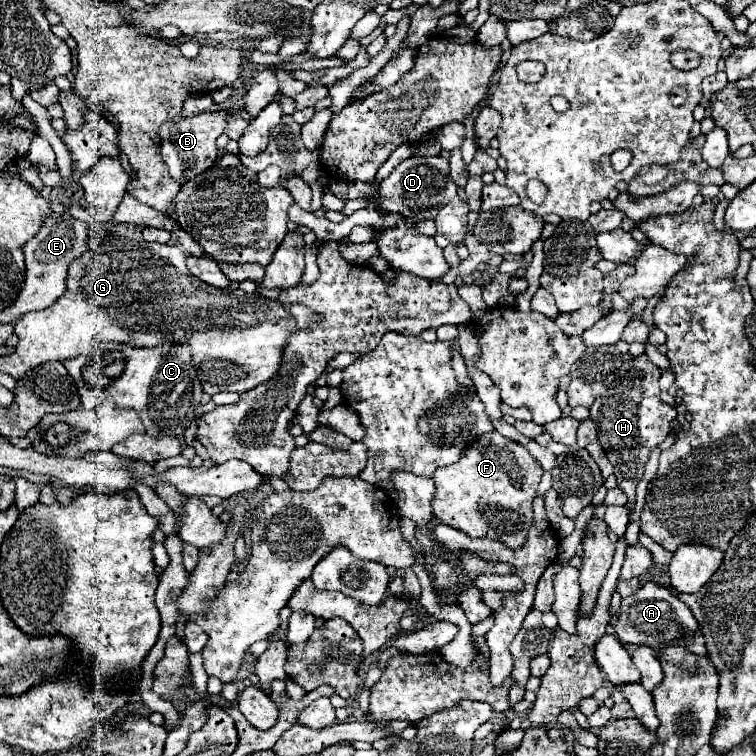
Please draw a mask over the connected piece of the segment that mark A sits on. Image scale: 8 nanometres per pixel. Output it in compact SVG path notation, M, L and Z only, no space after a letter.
M648 581L644 587L638 589L638 593L622 599L620 607L620 621L614 625L614 633L622 643L630 645L648 645L652 649L658 649L660 645L668 645L674 641L694 641L694 635L690 633L698 631L698 621L692 617L692 611L688 605L684 605L678 597L674 597L666 587Z

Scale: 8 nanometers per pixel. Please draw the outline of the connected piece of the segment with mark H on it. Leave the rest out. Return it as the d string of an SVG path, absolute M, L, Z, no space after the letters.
M646 355L632 357L624 363L622 371L618 371L616 381L606 389L606 393L590 407L590 419L596 423L600 445L614 465L618 487L628 495L628 507L634 505L634 489L644 475L644 467L652 449L666 439L670 421L676 417L674 407L660 399L658 379L660 369Z

